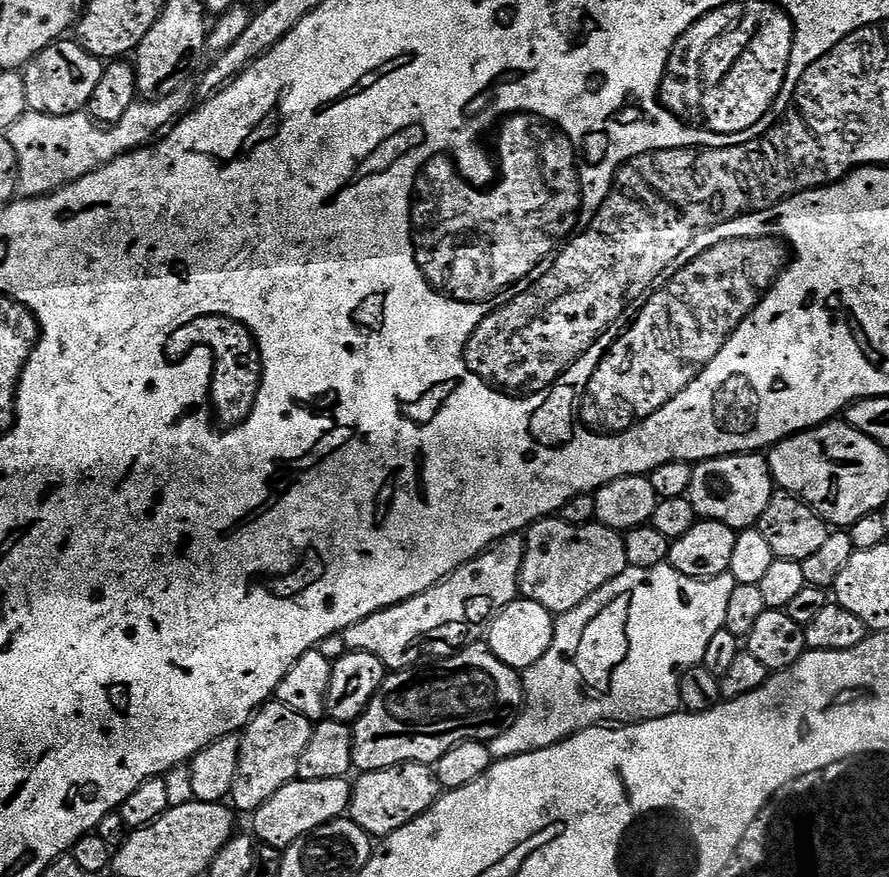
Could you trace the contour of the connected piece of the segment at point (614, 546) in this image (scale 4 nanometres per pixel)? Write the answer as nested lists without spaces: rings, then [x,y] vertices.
[[[559,518],[537,520],[526,532],[520,596],[546,606],[548,612],[563,614],[586,602],[590,594],[629,567],[624,537],[616,529],[599,522],[574,526]]]

